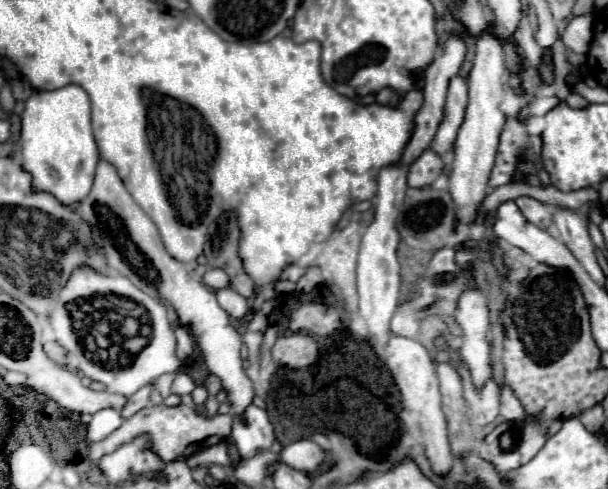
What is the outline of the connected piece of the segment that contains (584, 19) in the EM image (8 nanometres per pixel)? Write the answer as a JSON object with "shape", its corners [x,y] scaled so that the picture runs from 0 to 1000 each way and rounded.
{"shape":[[[947,33],[938,41],[931,65],[924,70],[924,82],[938,106],[964,110],[974,82],[974,33]]]}

